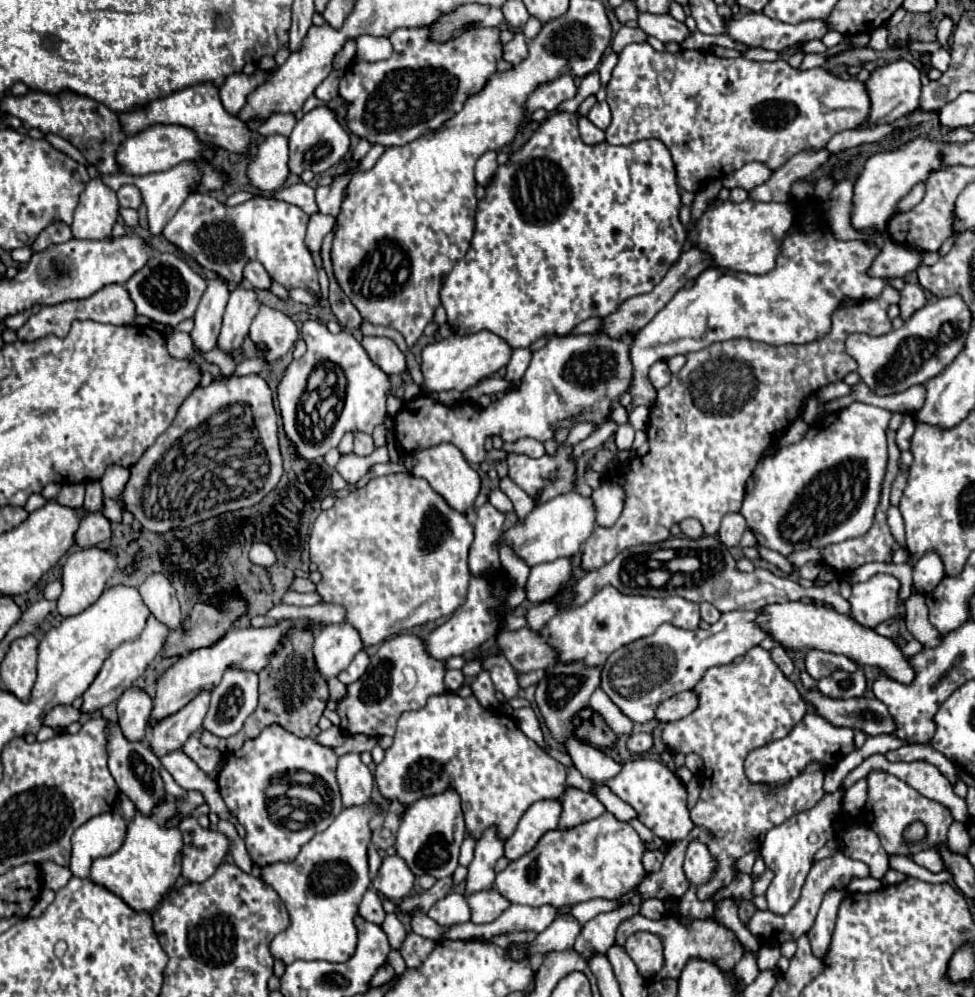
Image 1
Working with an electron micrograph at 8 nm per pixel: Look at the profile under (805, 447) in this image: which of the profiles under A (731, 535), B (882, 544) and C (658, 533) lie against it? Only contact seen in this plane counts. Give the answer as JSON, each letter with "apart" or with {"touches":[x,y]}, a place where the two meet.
{"A":{"touches":[745,519]},"B":{"touches":[880,493]},"C":{"touches":[747,482]}}

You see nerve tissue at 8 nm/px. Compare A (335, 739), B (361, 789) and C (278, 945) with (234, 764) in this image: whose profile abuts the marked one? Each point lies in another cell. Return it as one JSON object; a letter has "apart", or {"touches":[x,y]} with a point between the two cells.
{"A":{"touches":[323,744]},"B":{"touches":[338,783]},"C":{"touches":[306,843]}}

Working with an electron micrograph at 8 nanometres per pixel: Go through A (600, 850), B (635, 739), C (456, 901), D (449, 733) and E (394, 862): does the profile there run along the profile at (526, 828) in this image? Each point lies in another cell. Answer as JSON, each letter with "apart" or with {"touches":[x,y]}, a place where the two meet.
{"A":{"touches":[535,844]},"B":"apart","C":"apart","D":{"touches":[526,810]},"E":"apart"}

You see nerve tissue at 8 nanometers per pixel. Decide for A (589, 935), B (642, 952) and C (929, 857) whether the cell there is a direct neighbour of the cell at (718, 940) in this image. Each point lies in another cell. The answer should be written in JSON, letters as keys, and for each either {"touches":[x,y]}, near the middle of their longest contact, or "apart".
{"A":{"touches":[623,922]},"B":{"touches":[659,941]},"C":"apart"}

